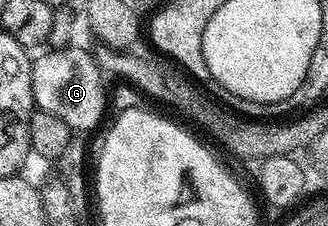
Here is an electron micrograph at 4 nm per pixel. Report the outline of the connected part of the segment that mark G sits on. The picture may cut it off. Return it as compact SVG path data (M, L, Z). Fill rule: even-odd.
M76 44L35 55L32 63L32 101L35 109L58 116L73 132L92 130L104 118L104 78L100 66Z

